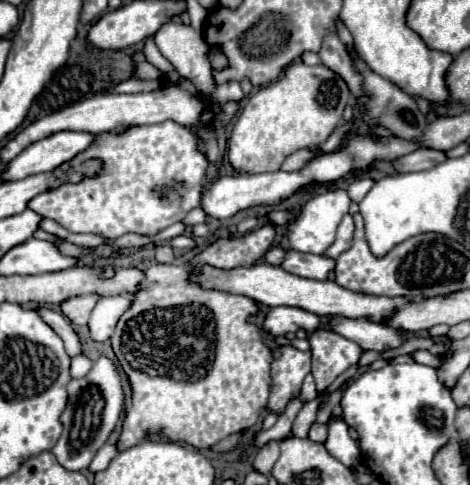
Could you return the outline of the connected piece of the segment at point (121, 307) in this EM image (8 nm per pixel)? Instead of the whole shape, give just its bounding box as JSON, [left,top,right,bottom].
[89,296,129,342]

